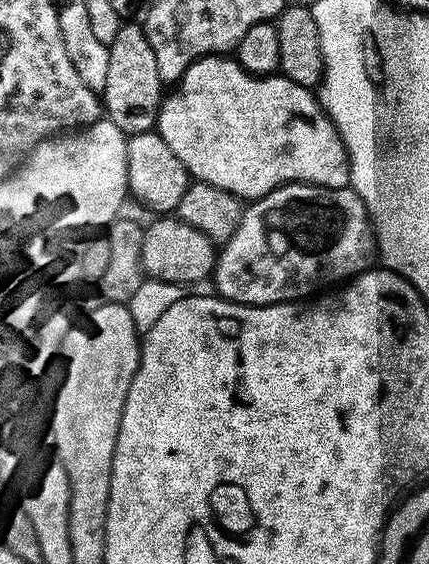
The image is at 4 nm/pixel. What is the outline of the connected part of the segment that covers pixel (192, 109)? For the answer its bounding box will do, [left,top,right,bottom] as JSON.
[155,54,348,202]

